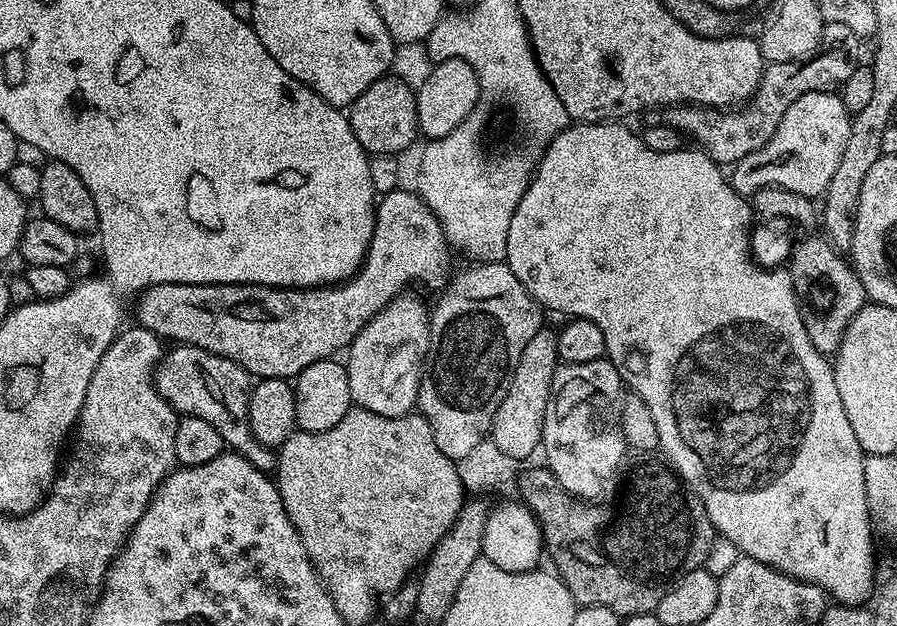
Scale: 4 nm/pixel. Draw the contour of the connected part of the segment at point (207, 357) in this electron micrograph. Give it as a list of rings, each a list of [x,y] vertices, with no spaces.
[[[192,344],[172,346],[156,366],[156,389],[162,398],[180,416],[193,416],[210,422],[218,434],[222,434],[225,445],[233,452],[245,456],[259,472],[268,474],[275,469],[276,452],[259,444],[250,430],[250,394],[253,377],[242,366],[230,358],[210,354]]]

